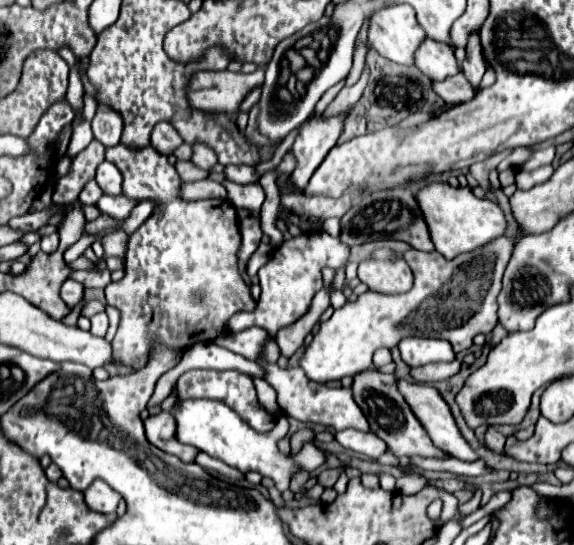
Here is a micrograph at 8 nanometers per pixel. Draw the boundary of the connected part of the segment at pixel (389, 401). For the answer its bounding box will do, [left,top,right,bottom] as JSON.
[352,368,446,458]

